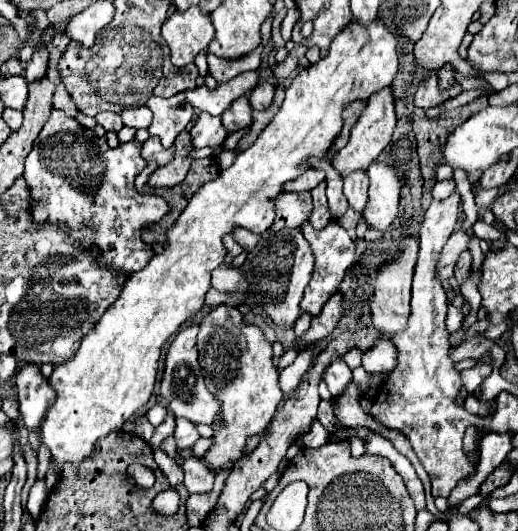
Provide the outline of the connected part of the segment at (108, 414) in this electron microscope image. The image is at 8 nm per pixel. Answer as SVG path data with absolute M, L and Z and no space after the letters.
M379 19L377 21L373 21L369 27L361 27L361 25L357 25L355 21L351 21L335 39L333 39L333 43L331 43L331 49L329 49L329 55L327 57L323 57L323 59L319 59L315 65L311 65L309 69L303 69L293 81L291 81L291 85L287 87L287 95L285 95L285 101L283 101L283 105L281 105L281 109L277 111L277 115L273 117L273 121L261 131L261 135L257 137L257 141L249 147L249 149L245 149L241 155L237 155L237 159L235 159L235 163L231 165L231 167L227 167L225 171L221 171L219 173L219 177L217 179L213 179L213 181L209 181L209 183L205 183L193 197L191 197L191 201L187 203L187 207L183 209L183 213L179 215L179 219L173 223L173 227L167 231L167 245L165 245L165 251L161 253L161 255L155 255L149 263L147 263L147 267L145 269L141 269L141 271L135 271L135 273L131 273L131 277L127 279L127 283L123 285L123 291L121 291L121 295L119 295L119 299L111 305L111 309L107 309L105 313L103 313L103 317L99 319L99 323L81 339L81 345L79 345L79 349L77 349L77 353L75 353L75 357L73 357L73 361L67 361L67 363L61 363L61 365L57 365L55 369L53 369L53 373L51 373L51 377L49 377L49 385L53 387L53 391L57 393L57 399L55 399L55 403L53 403L53 407L49 409L49 413L47 413L47 417L45 417L45 421L41 423L41 445L45 445L49 451L51 451L51 465L55 467L55 471L57 473L61 473L61 469L63 469L63 465L65 463L69 463L69 465L75 465L75 467L79 467L87 457L91 457L91 453L93 453L93 449L95 449L95 443L101 439L101 437L105 437L107 433L111 433L111 431L119 431L119 429L123 429L123 425L125 425L125 421L135 413L135 411L139 411L147 401L149 401L149 397L151 397L151 393L153 393L153 387L155 387L155 377L157 377L157 361L159 361L159 357L161 357L161 347L163 347L163 343L179 329L179 325L183 325L193 313L197 313L201 307L203 307L203 301L205 301L205 293L207 293L207 289L209 289L209 279L211 279L211 271L217 267L217 265L221 265L223 263L223 259L225 259L225 253L227 253L227 249L223 247L223 241L221 241L221 237L225 235L225 233L231 233L233 231L233 227L235 225L239 225L239 227L245 227L245 229L249 229L249 231L253 231L253 233L263 233L265 229L269 229L271 227L271 223L273 223L273 219L275 219L275 211L273 211L273 197L277 197L281 191L283 191L283 183L285 181L291 181L291 179L295 179L295 177L299 177L303 171L305 171L305 167L301 167L301 163L307 159L307 157L311 157L311 155L315 155L315 157L323 157L325 153L327 153L327 149L331 147L331 141L337 137L337 133L341 131L341 125L343 125L343 119L341 119L341 109L347 105L347 103L351 103L351 101L355 101L355 99L369 99L373 93L377 93L377 91L381 91L383 87L387 87L387 85L391 85L393 83L393 79L395 79L395 73L397 73L397 53L395 53L395 47L397 47L397 39L395 39L395 35L393 33L389 33L381 23L379 23Z

